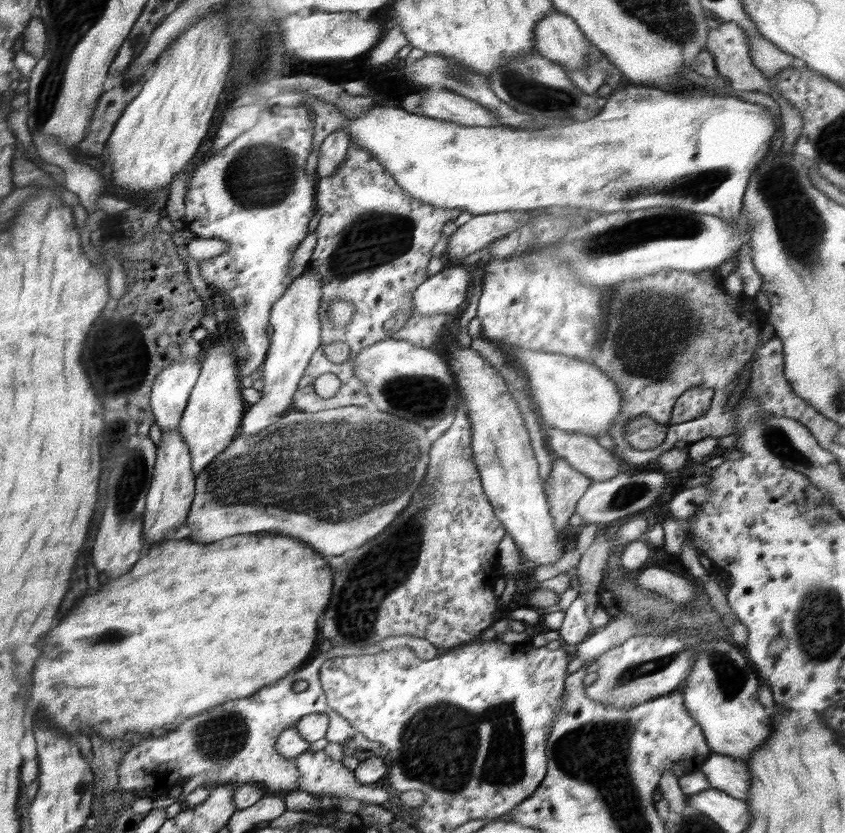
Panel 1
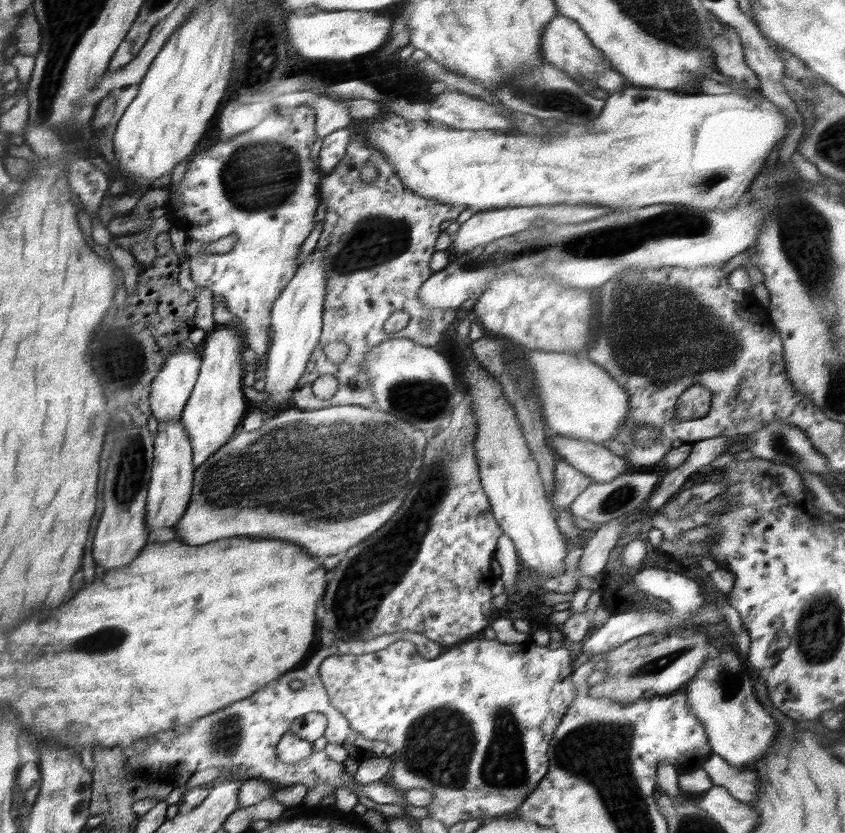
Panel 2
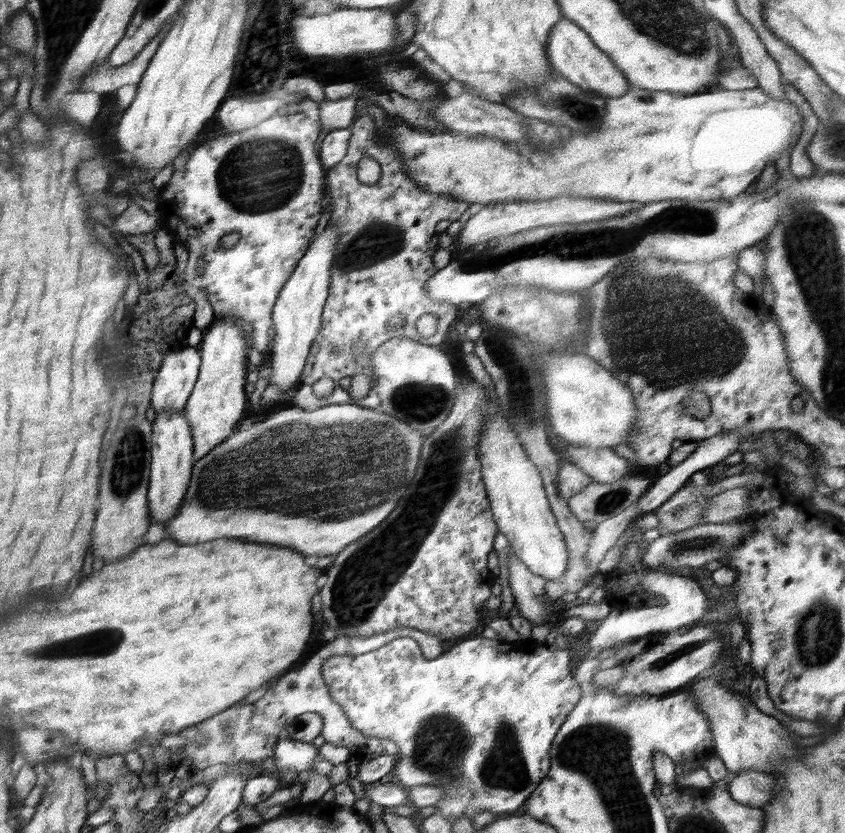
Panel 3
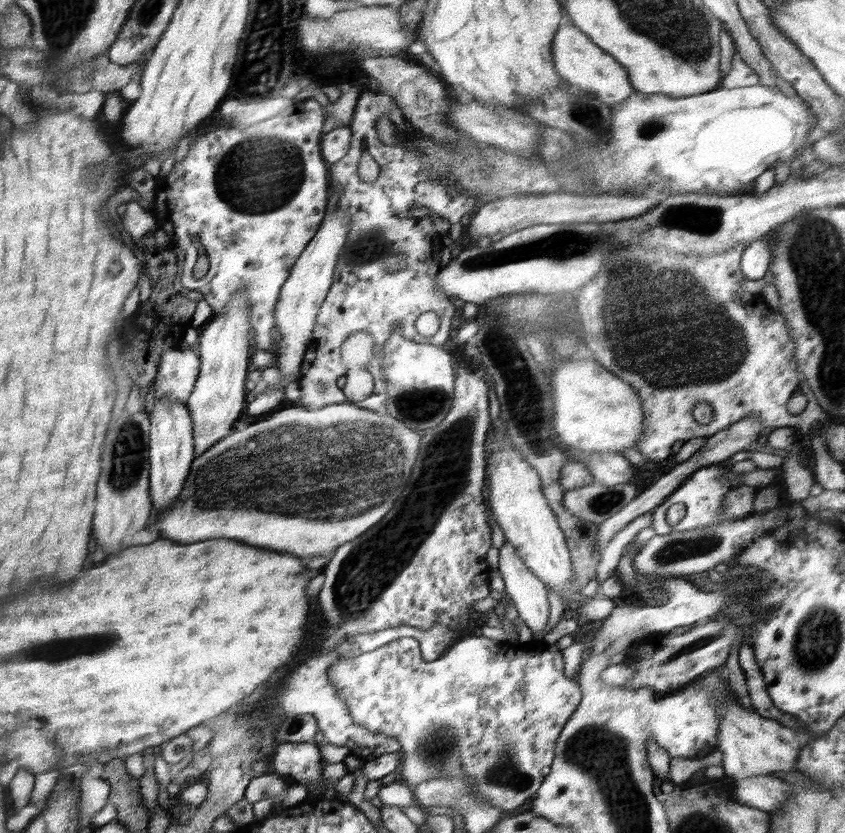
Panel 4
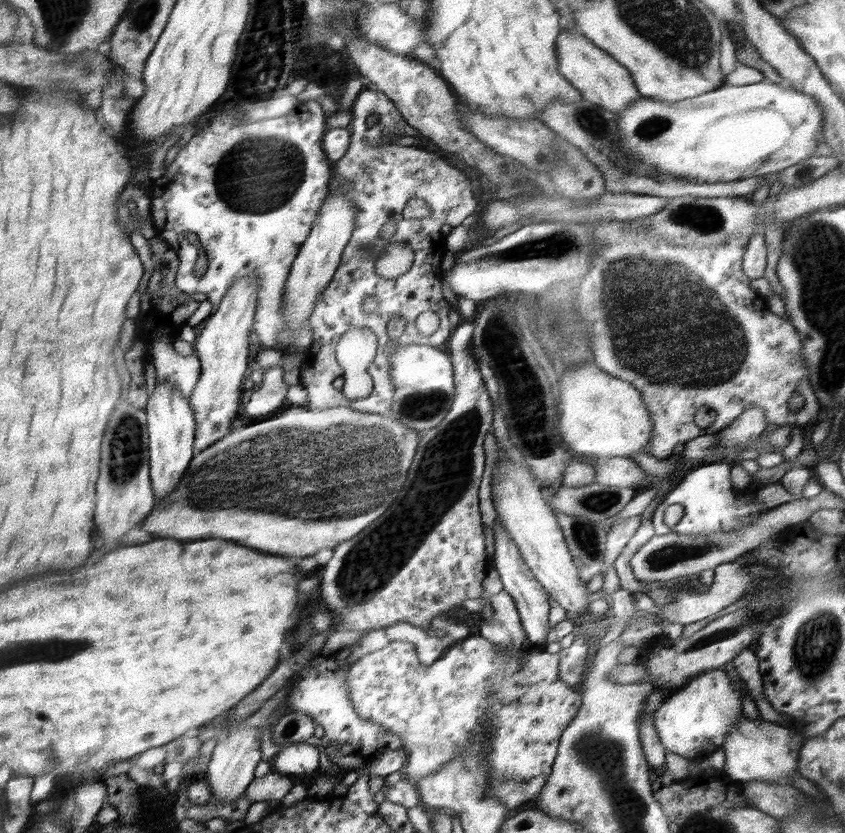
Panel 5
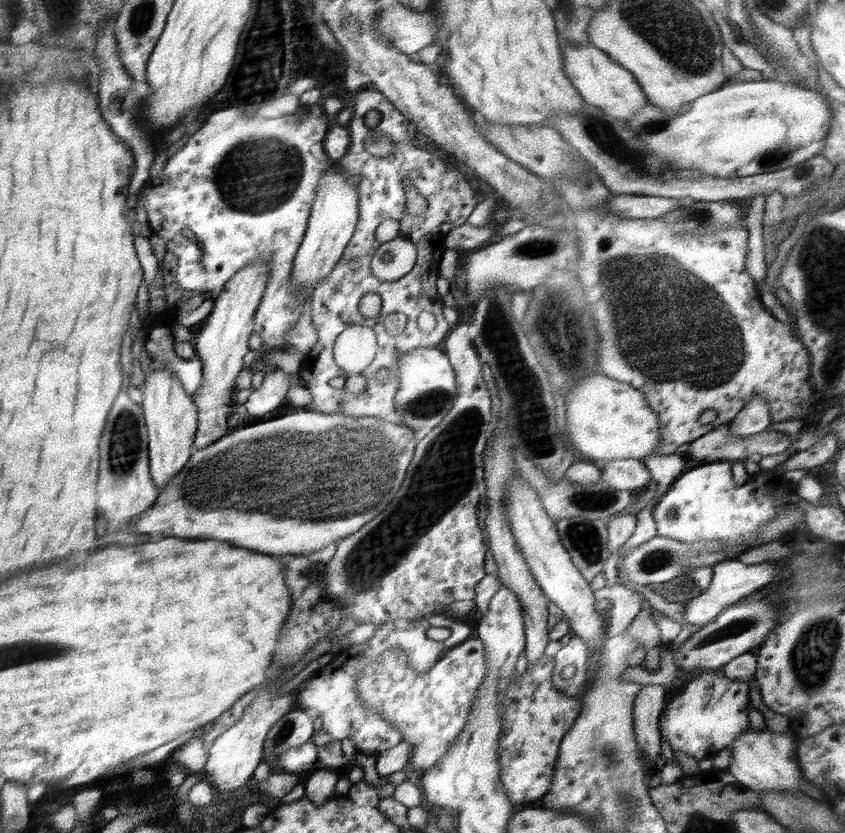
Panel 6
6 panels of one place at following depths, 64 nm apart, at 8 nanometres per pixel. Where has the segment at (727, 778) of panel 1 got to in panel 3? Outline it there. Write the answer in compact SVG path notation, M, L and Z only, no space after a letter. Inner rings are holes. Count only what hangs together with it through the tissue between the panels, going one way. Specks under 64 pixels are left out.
M711 756L709 760L705 760L705 770L707 770L709 780L713 780L713 784L719 782L719 780L729 778L731 780L727 784L729 796L733 798L733 802L749 806L749 808L763 808L775 792L771 774L745 772L745 774L731 776L729 770L725 768L725 764L721 762L721 758Z

